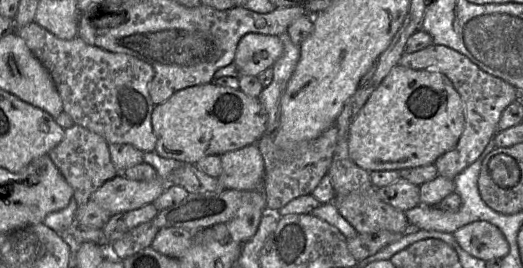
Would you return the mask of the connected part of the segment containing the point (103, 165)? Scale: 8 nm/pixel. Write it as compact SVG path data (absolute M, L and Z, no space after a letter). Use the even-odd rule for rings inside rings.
M74 124L71 128L65 130L63 140L49 152L49 157L72 187L73 200L78 204L78 207L90 201L91 195L97 189L118 175L111 162L106 140L78 124Z

